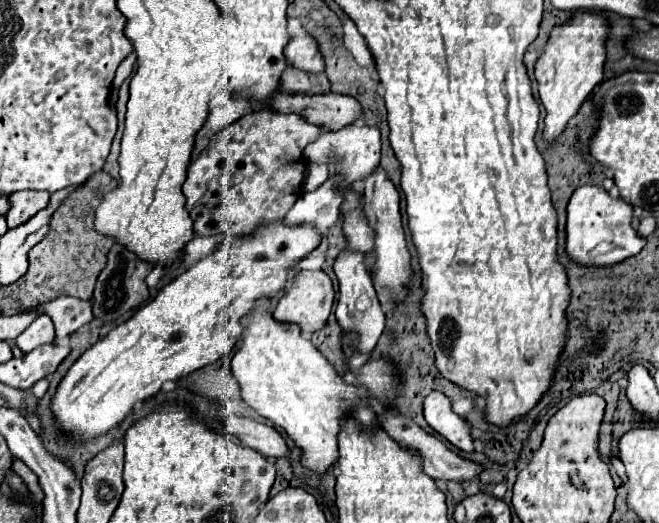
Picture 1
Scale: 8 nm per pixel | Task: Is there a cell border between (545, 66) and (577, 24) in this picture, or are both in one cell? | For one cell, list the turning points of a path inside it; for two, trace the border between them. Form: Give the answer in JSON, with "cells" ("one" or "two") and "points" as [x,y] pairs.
{"cells":"one","points":[[558,42]]}

